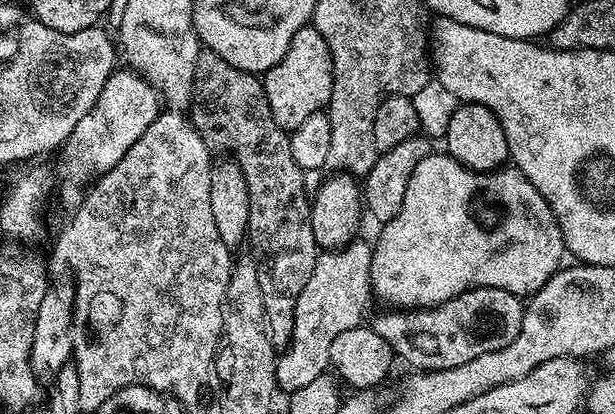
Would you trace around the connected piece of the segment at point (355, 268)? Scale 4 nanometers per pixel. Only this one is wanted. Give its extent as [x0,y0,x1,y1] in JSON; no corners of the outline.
[276,240,374,391]

